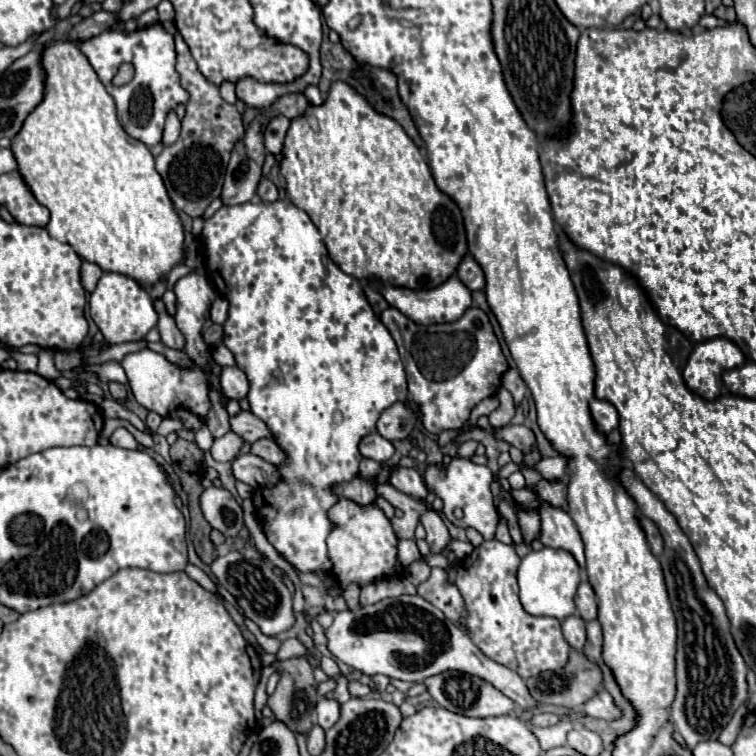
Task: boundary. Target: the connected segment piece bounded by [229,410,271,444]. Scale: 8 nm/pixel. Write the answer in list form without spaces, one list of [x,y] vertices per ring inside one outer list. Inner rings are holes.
[[[241,410],[235,416],[229,416],[229,424],[231,424],[231,430],[237,432],[249,444],[259,440],[259,438],[271,436],[269,428],[259,418],[255,418],[251,412],[247,412],[247,410]]]

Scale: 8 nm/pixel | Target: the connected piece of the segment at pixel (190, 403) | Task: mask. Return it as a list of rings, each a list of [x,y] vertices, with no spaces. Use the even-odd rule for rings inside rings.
[[[149,348],[127,354],[121,360],[121,366],[129,378],[131,392],[141,406],[145,406],[147,410],[153,410],[165,418],[177,416],[185,422],[185,428],[189,428],[189,430],[197,430],[201,424],[205,424],[205,418],[209,412],[209,396],[207,396],[209,376],[201,368],[197,368],[197,366],[179,368]]]

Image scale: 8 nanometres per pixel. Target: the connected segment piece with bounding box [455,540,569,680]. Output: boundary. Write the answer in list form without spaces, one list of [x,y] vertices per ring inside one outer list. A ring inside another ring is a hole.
[[[499,540],[483,542],[457,566],[455,586],[459,588],[467,606],[463,624],[469,628],[469,638],[485,656],[515,670],[521,678],[527,680],[539,672],[565,666],[569,658],[569,644],[565,644],[561,622],[557,618],[539,618],[523,610],[517,586],[519,564],[521,558],[513,546]]]

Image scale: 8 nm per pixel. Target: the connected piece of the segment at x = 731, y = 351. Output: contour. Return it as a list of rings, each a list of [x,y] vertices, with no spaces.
[[[713,338],[697,344],[685,364],[683,380],[693,394],[705,400],[715,400],[723,394],[721,374],[739,368],[741,364],[745,364],[745,356],[731,340]]]

